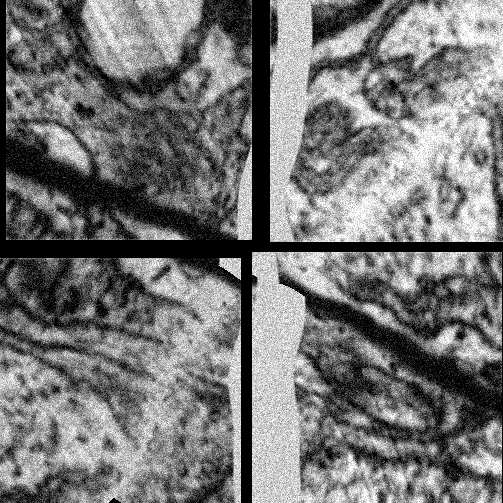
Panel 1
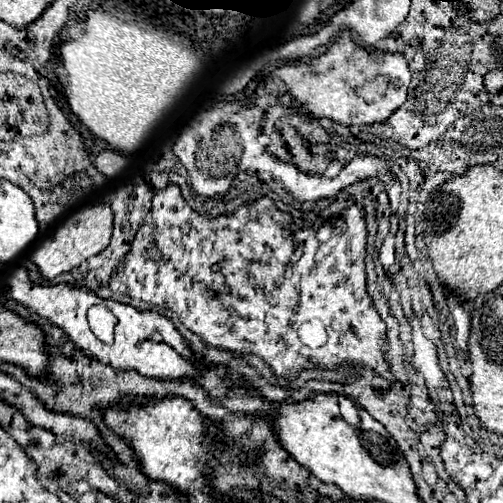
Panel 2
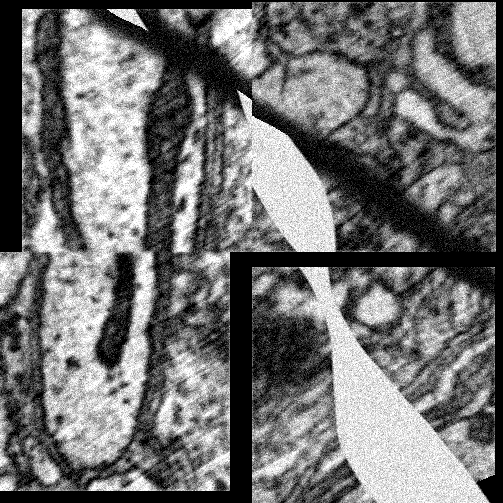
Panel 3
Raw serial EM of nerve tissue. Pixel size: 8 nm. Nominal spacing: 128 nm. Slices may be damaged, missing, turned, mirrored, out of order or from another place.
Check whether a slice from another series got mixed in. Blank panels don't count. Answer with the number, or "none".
none

